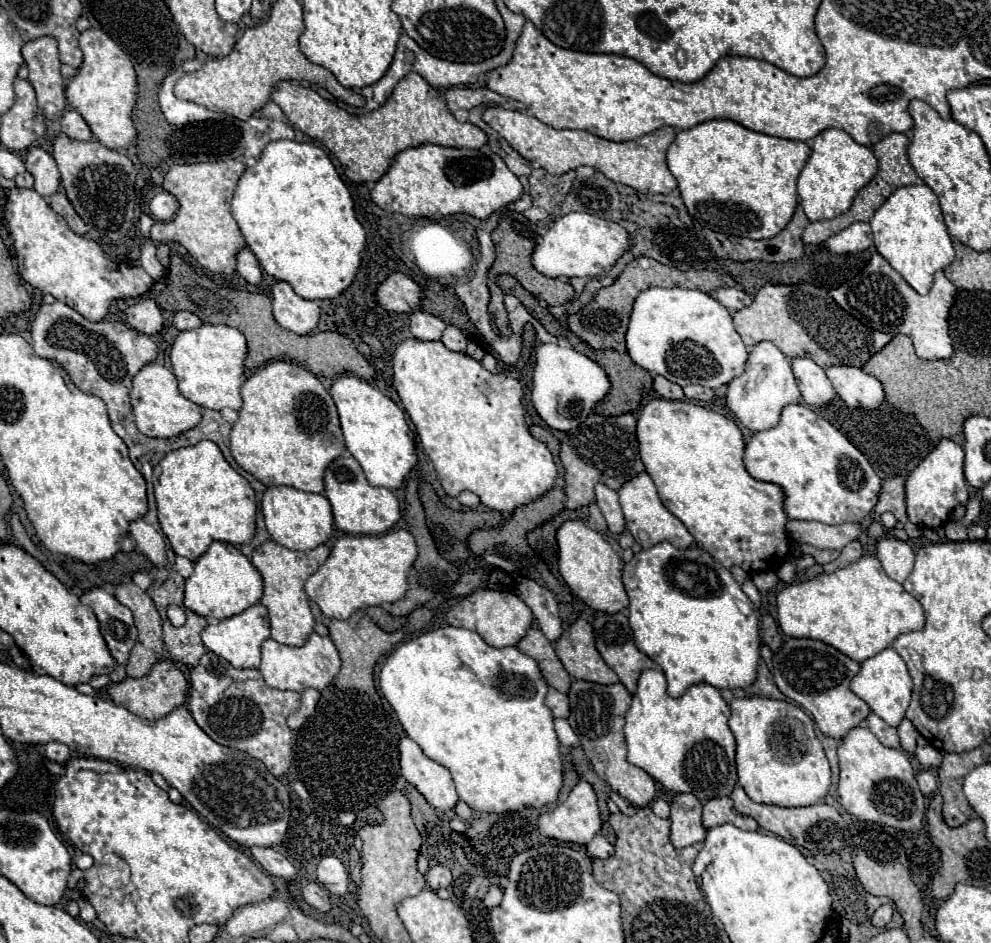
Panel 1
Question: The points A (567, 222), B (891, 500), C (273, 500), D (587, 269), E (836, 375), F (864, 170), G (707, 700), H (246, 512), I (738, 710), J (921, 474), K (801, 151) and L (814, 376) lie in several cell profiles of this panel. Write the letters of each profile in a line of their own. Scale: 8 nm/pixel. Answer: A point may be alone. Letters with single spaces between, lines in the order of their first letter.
A D
B
C
E
F
G
H
I
J
K
L

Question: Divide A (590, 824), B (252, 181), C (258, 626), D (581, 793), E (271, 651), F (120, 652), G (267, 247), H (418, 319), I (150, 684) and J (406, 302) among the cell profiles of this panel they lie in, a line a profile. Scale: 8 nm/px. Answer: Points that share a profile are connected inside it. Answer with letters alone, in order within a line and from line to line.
A D
B G
C
E
F
H
I
J

